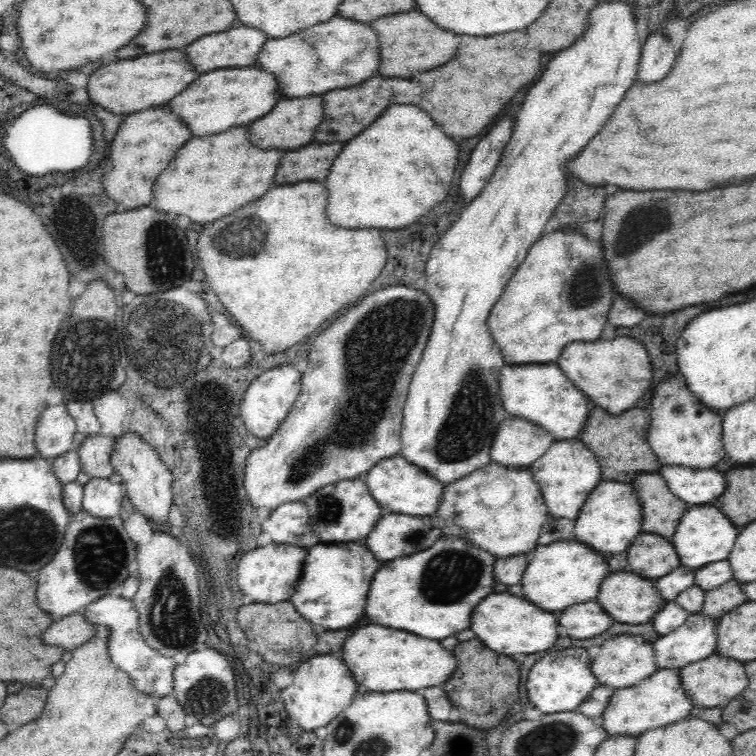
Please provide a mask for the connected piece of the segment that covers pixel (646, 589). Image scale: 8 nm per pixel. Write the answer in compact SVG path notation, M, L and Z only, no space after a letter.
M616 572L602 582L598 602L616 620L624 624L646 624L666 604L658 596L654 582L632 572Z

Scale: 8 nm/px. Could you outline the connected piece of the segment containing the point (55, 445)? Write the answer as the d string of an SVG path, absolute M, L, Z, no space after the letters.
M56 404L48 406L40 414L35 433L35 446L40 458L51 461L75 447L77 429L74 419L67 412L64 404Z

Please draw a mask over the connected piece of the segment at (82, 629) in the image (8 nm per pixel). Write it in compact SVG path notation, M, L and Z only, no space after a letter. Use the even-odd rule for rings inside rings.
M75 612L62 617L59 621L42 632L42 641L46 645L62 647L64 650L74 651L77 646L84 645L95 635L95 624L86 621L84 612Z

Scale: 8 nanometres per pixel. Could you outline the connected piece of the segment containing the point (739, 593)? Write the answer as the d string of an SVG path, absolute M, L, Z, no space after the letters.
M733 578L714 590L704 592L702 610L698 613L716 619L748 601L740 583Z

